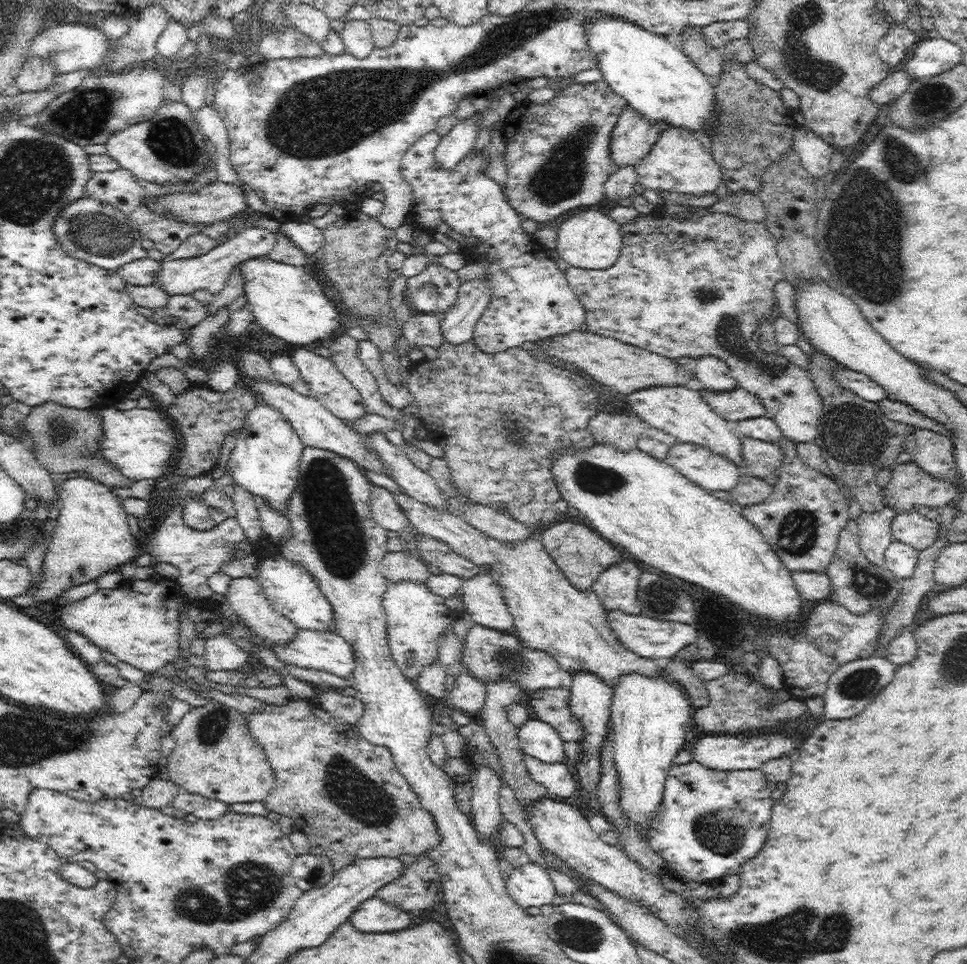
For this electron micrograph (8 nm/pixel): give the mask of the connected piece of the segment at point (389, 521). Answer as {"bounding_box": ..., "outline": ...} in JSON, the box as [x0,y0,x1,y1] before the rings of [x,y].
{"bounding_box":[371,484,410,535],"outline":[[[374,484],[371,485],[371,513],[373,519],[393,535],[410,526],[408,517],[394,500],[394,495]]]}

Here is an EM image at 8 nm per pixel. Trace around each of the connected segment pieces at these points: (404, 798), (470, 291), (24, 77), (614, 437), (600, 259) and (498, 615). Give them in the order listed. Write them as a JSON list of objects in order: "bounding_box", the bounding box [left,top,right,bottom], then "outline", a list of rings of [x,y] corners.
[{"bounding_box":[246,699,440,872],"outline":[[[290,699],[290,702],[283,706],[272,704],[262,704],[263,712],[246,715],[250,735],[256,739],[256,742],[263,747],[268,762],[275,772],[275,786],[269,793],[269,796],[263,800],[265,807],[271,812],[277,812],[282,816],[288,816],[293,820],[293,830],[300,830],[305,833],[311,846],[322,846],[323,854],[326,855],[333,864],[333,871],[340,872],[344,866],[354,864],[358,859],[376,858],[376,857],[398,857],[400,854],[420,855],[434,848],[440,842],[440,833],[437,829],[433,814],[424,808],[419,801],[412,787],[408,785],[407,780],[400,774],[392,760],[391,752],[380,745],[370,744],[357,730],[352,727],[345,727],[340,722],[327,714],[323,714],[323,708],[315,699]]]},{"bounding_box":[441,279,490,344],"outline":[[[472,279],[460,285],[456,304],[441,317],[443,340],[452,344],[472,343],[474,326],[490,305],[488,279]]]},{"bounding_box":[15,56,55,92],"outline":[[[32,56],[22,65],[15,78],[15,85],[21,92],[41,91],[52,84],[55,76],[55,68],[49,58]]]},{"bounding_box":[588,410,647,452],"outline":[[[599,410],[588,422],[589,431],[597,444],[614,445],[622,452],[636,449],[647,427],[640,418]]]},{"bounding_box":[556,210,622,270],"outline":[[[586,210],[564,220],[559,226],[556,251],[560,258],[574,267],[606,270],[616,264],[622,248],[621,224],[609,215],[596,210]]]},{"bounding_box":[459,572,513,632],"outline":[[[482,572],[465,579],[459,595],[465,611],[471,614],[476,624],[503,632],[513,632],[513,616],[493,575]]]}]

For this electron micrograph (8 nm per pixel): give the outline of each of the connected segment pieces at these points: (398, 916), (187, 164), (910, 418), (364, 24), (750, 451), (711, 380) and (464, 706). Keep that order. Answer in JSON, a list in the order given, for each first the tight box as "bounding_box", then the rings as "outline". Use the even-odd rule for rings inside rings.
[{"bounding_box":[349,896,414,932],"outline":[[[374,896],[356,907],[349,921],[360,932],[394,932],[404,930],[410,924],[410,916],[414,914]]]},{"bounding_box":[106,101,213,184],"outline":[[[166,101],[152,118],[124,130],[113,132],[106,141],[107,153],[119,167],[133,172],[137,178],[156,184],[196,180],[202,171],[213,164],[213,146],[194,121],[193,111],[180,101]]]},{"bounding_box":[876,398,950,437],"outline":[[[882,398],[880,402],[876,403],[880,405],[882,413],[896,423],[902,422],[912,425],[913,427],[933,430],[934,432],[940,432],[950,437],[950,431],[944,427],[944,423],[940,423],[924,415],[924,413],[907,404],[890,398]]]},{"bounding_box":[339,19,374,58],"outline":[[[344,19],[339,36],[345,45],[345,52],[356,58],[366,58],[374,47],[368,21]]]},{"bounding_box":[741,436,783,478],"outline":[[[741,436],[743,473],[764,478],[776,473],[783,463],[783,454],[779,445],[772,442],[755,440]]]},{"bounding_box":[691,356,737,391],"outline":[[[701,356],[691,365],[695,371],[695,385],[710,391],[729,391],[737,386],[733,371],[716,356]]]},{"bounding_box":[446,673,487,716],"outline":[[[462,673],[457,676],[454,688],[446,697],[450,704],[454,704],[456,710],[478,716],[487,697],[486,686],[487,684],[470,673]]]}]

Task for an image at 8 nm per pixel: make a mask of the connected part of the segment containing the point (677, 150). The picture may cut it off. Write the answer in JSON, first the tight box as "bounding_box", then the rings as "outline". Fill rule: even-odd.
{"bounding_box":[635,126,722,196],"outline":[[[669,126],[661,132],[650,152],[635,166],[638,182],[646,189],[676,194],[703,196],[714,193],[722,184],[722,171],[702,138],[679,126]]]}

